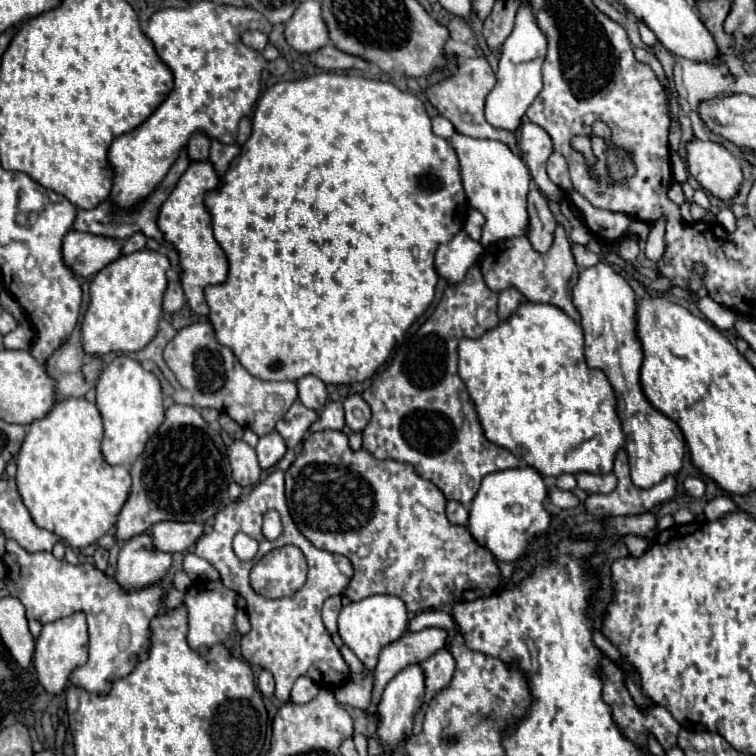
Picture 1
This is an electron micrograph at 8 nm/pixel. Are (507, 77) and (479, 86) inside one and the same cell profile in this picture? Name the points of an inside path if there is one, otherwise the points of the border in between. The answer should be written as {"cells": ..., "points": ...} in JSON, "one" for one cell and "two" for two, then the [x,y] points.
{"cells":"two","points":[[495,73],[496,85],[485,99],[485,119],[495,129],[515,133]]}

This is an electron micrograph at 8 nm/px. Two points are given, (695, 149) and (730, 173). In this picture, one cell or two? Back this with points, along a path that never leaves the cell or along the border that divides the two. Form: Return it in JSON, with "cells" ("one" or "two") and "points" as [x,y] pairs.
{"cells":"one","points":[[725,170]]}

